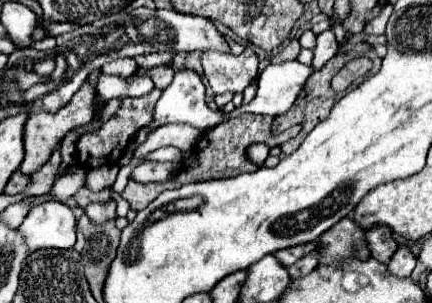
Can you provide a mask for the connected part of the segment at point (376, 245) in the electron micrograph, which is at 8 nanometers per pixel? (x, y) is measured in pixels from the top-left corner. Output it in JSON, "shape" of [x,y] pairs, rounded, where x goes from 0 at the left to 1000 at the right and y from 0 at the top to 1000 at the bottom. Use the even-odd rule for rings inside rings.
{"shape":[[[856,749],[856,756],[843,756],[843,776],[847,776],[847,802],[852,802],[861,848],[880,868],[898,868],[907,835],[917,828],[907,756],[903,749]]]}

